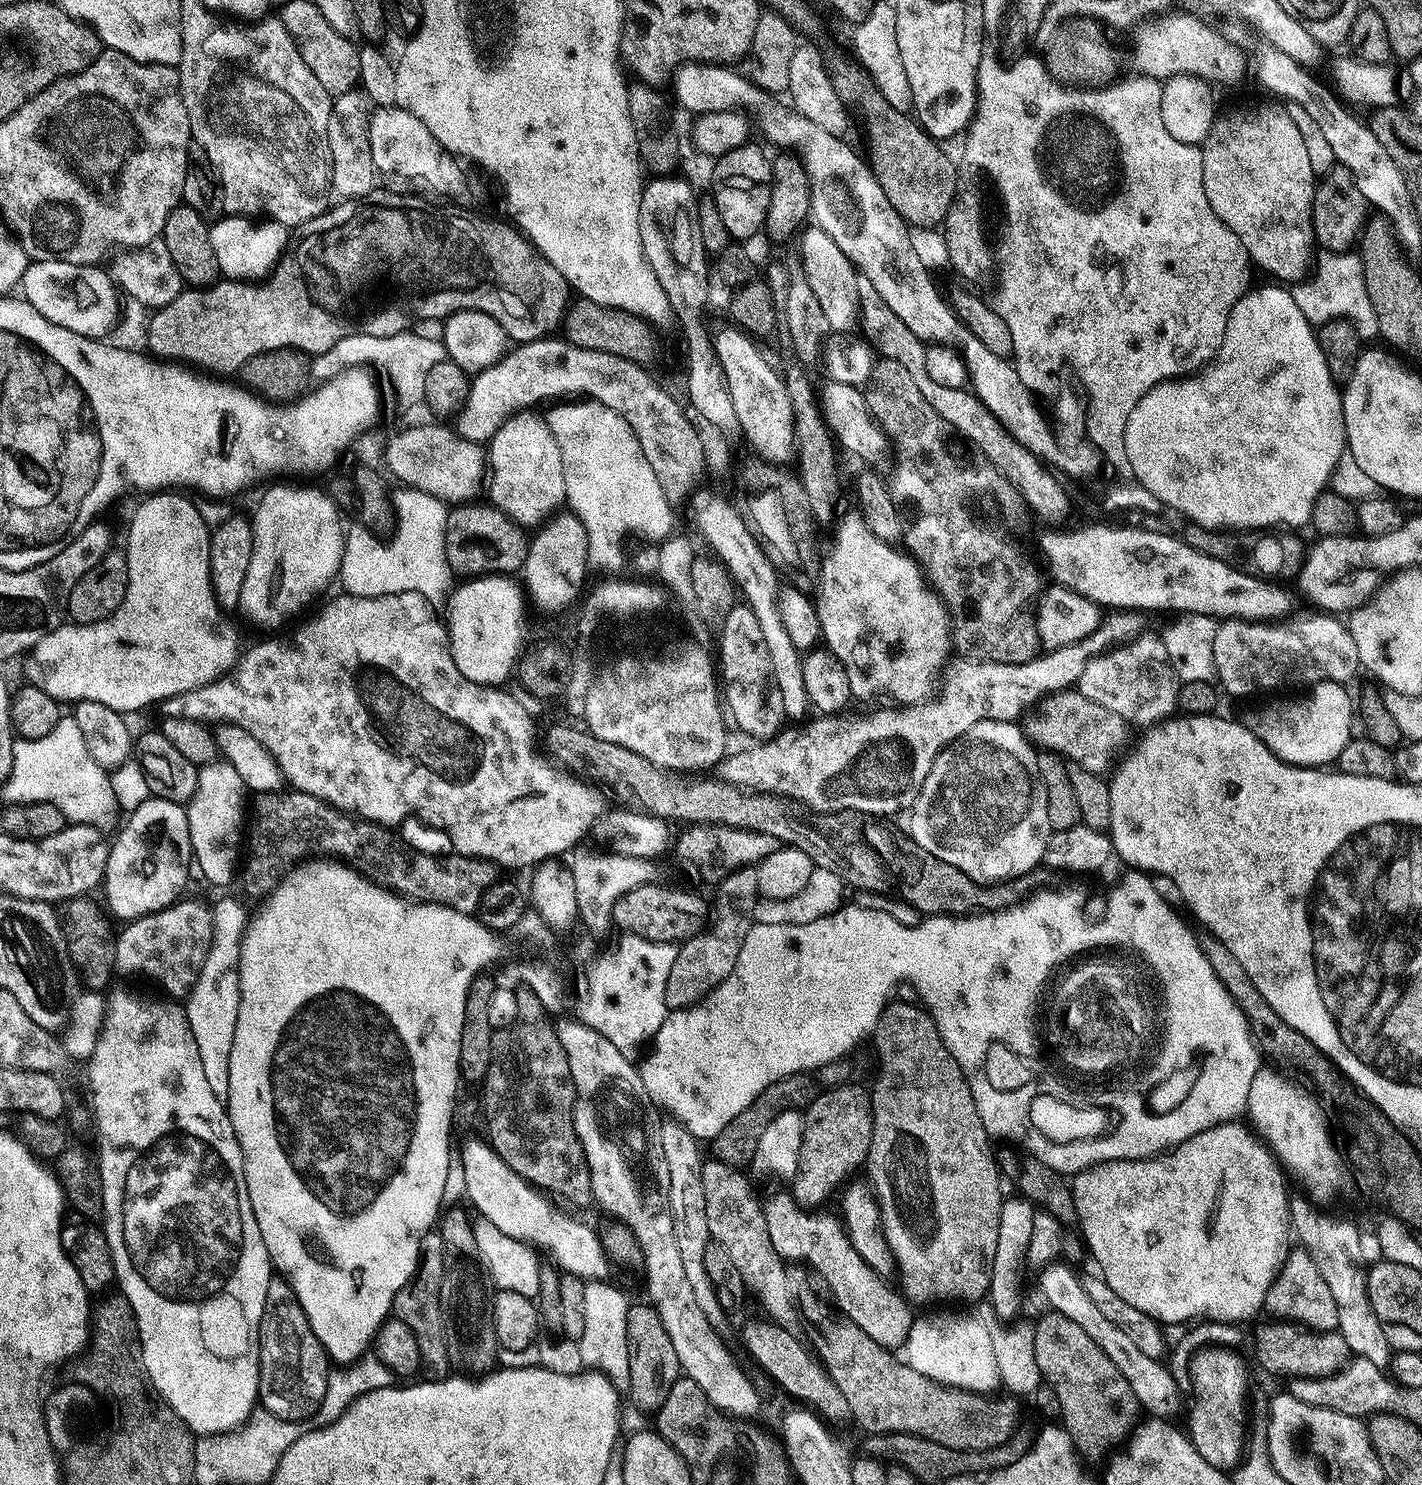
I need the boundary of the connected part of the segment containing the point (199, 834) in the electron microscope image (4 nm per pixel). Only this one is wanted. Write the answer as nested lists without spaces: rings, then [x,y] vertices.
[[[217,758],[198,768],[198,786],[188,799],[186,811],[190,826],[192,859],[195,867],[212,884],[228,884],[238,876],[242,837],[246,832],[246,789],[238,770]]]

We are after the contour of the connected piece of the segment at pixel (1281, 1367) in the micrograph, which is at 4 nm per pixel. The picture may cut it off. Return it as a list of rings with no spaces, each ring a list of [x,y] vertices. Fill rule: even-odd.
[[[1268,1322],[1256,1336],[1256,1360],[1272,1376],[1288,1376],[1292,1380],[1326,1378],[1347,1366],[1350,1353],[1346,1338],[1335,1332],[1313,1332],[1299,1324]]]

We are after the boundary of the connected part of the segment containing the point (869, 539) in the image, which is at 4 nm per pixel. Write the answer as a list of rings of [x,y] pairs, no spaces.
[[[852,510],[852,512],[846,512],[847,511],[843,513],[843,516],[845,516],[836,530],[836,541],[833,542],[832,549],[826,552],[826,555],[823,557],[820,566],[818,591],[814,596],[818,622],[820,623],[820,635],[823,643],[826,645],[829,652],[836,655],[838,662],[842,662],[842,666],[846,670],[846,678],[850,678],[850,690],[857,701],[859,699],[872,700],[875,696],[889,696],[889,698],[892,699],[889,701],[895,702],[900,706],[919,704],[927,701],[929,697],[933,695],[934,689],[937,687],[938,677],[943,673],[946,665],[949,663],[950,655],[948,656],[948,651],[951,653],[954,648],[952,641],[952,626],[949,620],[948,611],[944,607],[943,601],[936,595],[925,579],[919,564],[916,563],[907,551],[887,544],[884,540],[874,538],[874,534],[870,534],[866,522],[860,517],[859,511]]]

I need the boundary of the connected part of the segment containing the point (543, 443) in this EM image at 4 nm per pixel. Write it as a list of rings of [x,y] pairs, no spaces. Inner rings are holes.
[[[532,410],[515,412],[515,414],[511,416],[494,435],[492,435],[491,441],[486,448],[486,462],[490,467],[490,488],[492,484],[492,497],[490,497],[491,503],[495,505],[495,507],[499,508],[500,511],[505,512],[513,522],[528,530],[532,530],[537,526],[543,525],[545,521],[559,513],[566,504],[566,474],[564,473],[564,467],[562,466],[562,450],[558,450],[558,442],[550,430],[547,419],[545,419],[543,415],[535,416],[536,414],[537,413]]]

